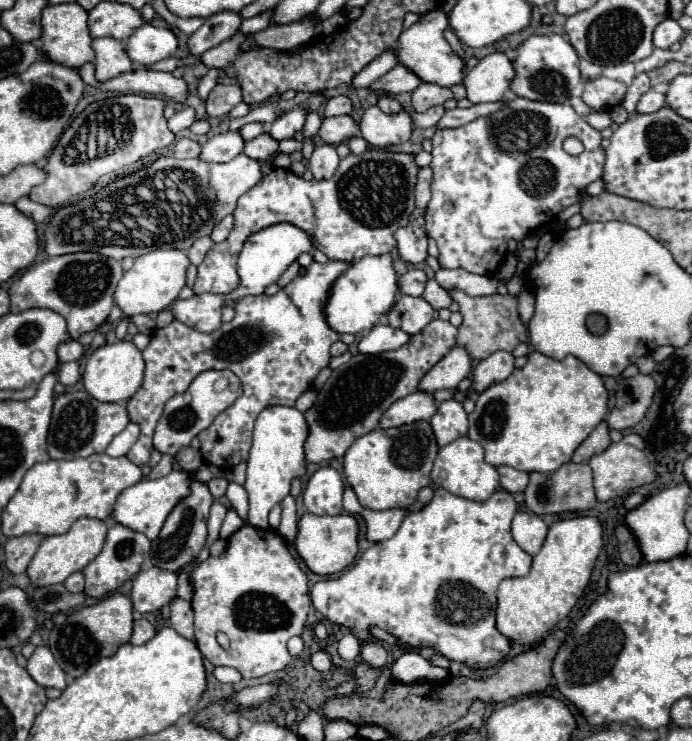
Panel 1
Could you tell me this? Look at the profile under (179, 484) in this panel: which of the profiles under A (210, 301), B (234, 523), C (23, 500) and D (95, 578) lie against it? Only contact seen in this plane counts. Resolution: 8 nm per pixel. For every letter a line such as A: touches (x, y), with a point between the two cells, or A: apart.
A: apart
B: apart
C: touches (118, 496)
D: touches (132, 529)

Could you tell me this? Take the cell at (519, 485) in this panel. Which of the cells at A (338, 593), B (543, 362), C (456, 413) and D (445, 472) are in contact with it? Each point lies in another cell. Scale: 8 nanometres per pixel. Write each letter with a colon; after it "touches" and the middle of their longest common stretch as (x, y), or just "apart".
A: touches (508, 491)
B: touches (513, 467)
C: apart
D: touches (499, 477)

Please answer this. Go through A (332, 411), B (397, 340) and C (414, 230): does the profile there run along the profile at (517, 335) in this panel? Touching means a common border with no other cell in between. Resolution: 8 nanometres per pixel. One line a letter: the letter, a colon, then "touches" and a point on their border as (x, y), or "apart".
A: touches (456, 335)
B: apart
C: apart

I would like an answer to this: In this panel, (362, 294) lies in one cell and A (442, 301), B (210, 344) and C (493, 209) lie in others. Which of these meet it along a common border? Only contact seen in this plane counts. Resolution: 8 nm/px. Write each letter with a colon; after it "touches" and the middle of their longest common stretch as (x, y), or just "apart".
A: apart
B: touches (326, 301)
C: apart

